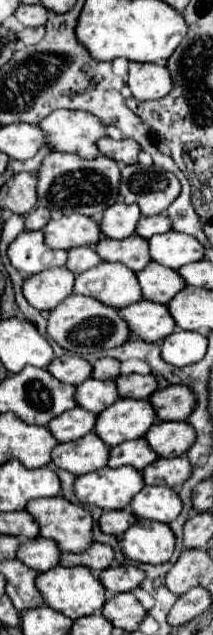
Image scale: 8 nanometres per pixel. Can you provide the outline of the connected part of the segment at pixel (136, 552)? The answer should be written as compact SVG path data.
M137 521L121 539L125 557L137 563L167 563L175 549L175 533L169 525L155 521Z

